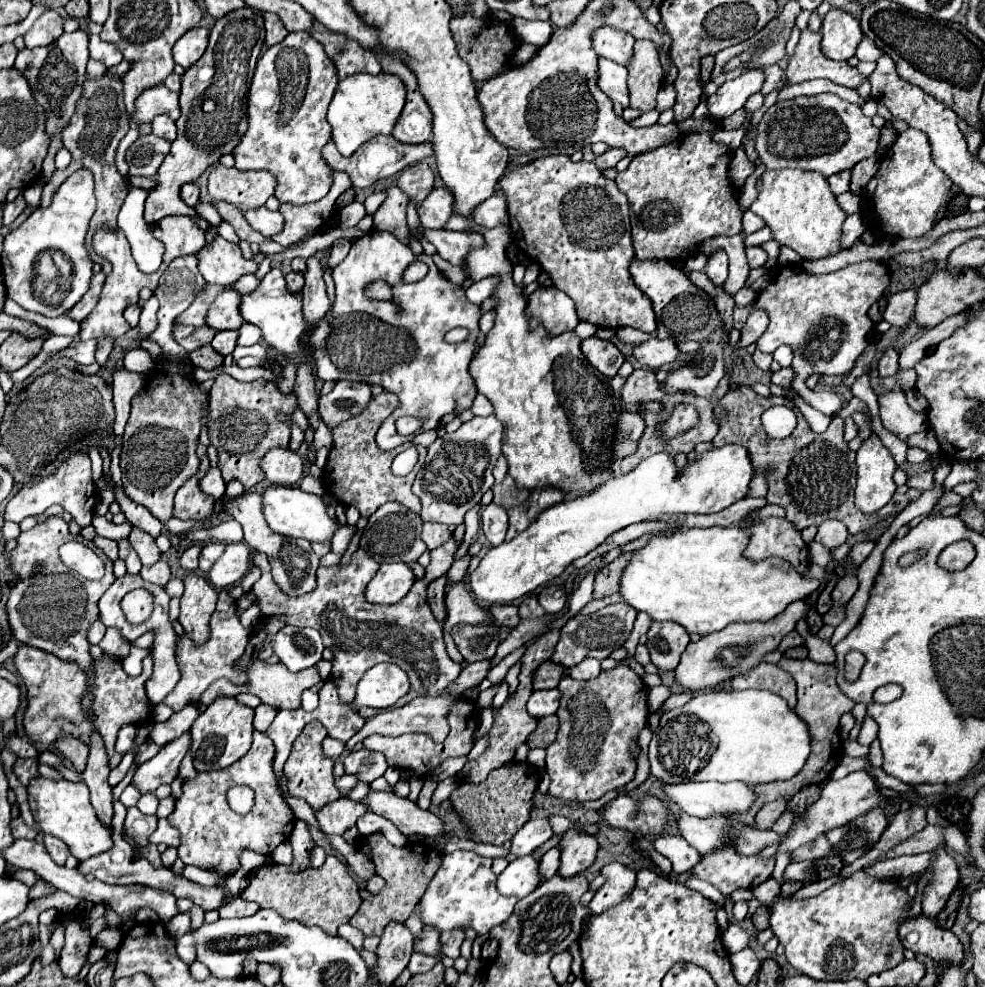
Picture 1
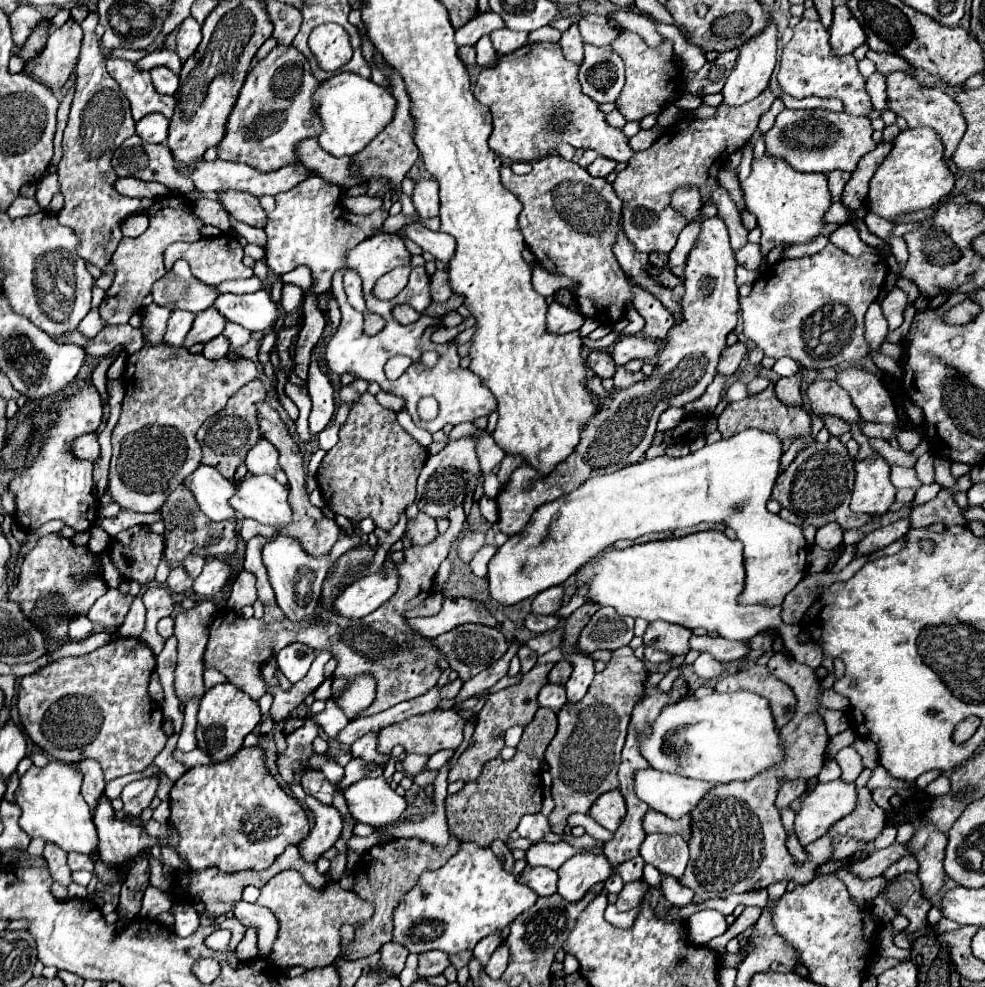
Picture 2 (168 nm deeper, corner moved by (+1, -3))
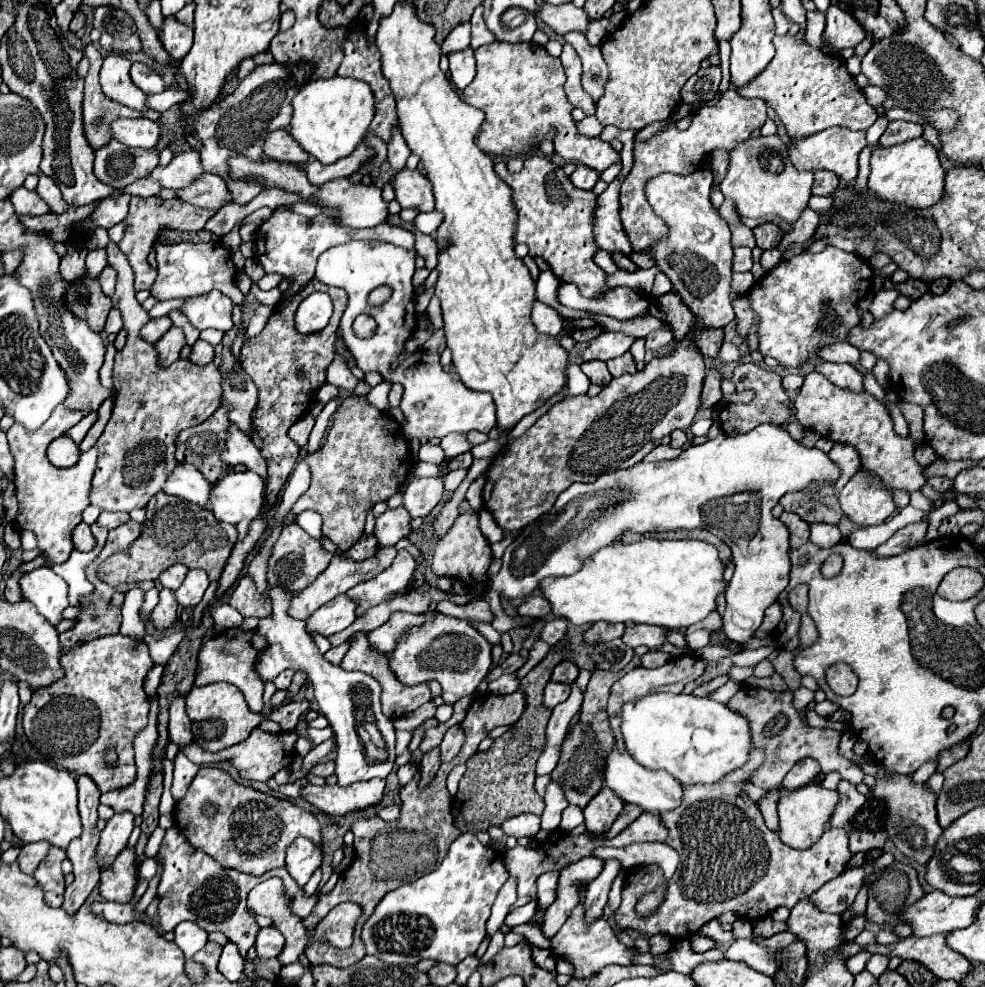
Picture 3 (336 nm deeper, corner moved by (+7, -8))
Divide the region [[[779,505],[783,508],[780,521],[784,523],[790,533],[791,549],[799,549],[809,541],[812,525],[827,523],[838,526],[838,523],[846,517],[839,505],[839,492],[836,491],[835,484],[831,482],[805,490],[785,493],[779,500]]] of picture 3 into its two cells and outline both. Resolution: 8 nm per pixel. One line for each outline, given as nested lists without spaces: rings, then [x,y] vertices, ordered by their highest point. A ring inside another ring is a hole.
[[[831,482],[785,493],[779,505],[783,512],[795,513],[811,526],[816,523],[838,526],[846,517],[839,505],[839,492]]]
[[[783,512],[780,515],[780,521],[784,523],[790,533],[791,549],[799,549],[809,541],[811,525],[808,525],[800,516],[791,512]]]

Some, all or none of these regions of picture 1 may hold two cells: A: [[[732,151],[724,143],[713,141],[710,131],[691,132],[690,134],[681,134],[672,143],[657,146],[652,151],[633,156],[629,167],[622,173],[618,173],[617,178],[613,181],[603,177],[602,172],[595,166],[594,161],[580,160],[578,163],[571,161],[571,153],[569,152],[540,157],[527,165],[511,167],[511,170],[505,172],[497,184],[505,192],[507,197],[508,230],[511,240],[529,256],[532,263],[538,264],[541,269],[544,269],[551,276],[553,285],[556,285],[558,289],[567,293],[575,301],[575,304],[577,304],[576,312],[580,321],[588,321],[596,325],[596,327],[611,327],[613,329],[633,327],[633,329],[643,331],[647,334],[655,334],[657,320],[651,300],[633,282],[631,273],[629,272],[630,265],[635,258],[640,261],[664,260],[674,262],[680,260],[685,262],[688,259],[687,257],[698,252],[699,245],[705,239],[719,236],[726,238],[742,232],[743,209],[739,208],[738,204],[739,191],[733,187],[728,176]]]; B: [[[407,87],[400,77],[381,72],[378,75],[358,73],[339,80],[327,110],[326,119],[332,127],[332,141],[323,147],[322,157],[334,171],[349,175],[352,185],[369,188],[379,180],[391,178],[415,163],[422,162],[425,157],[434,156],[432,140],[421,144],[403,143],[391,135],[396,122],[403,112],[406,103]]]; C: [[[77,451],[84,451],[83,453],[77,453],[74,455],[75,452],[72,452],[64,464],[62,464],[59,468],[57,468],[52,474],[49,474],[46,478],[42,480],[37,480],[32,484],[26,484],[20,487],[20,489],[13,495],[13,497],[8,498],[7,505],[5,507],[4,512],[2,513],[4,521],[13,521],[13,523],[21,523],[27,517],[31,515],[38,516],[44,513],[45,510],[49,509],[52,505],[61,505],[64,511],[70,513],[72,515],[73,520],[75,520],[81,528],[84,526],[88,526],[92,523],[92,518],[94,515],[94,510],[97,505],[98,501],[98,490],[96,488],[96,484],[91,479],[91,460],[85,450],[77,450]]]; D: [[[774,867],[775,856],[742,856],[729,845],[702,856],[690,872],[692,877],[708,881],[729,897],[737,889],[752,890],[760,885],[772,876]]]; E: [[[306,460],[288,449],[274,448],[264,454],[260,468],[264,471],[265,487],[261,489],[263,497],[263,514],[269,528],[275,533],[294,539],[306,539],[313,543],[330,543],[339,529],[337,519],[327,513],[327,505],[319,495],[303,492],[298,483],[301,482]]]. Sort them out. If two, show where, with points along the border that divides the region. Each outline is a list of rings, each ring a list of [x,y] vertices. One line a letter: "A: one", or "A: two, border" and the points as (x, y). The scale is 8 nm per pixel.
A: two, border (615, 180), (614, 183), (627, 199), (631, 243), (636, 257)
B: two, border (390, 135), (373, 136), (361, 144), (349, 156), (341, 153), (335, 147), (332, 139)
C: one
D: one
E: two, border (267, 485), (282, 485), (297, 486)

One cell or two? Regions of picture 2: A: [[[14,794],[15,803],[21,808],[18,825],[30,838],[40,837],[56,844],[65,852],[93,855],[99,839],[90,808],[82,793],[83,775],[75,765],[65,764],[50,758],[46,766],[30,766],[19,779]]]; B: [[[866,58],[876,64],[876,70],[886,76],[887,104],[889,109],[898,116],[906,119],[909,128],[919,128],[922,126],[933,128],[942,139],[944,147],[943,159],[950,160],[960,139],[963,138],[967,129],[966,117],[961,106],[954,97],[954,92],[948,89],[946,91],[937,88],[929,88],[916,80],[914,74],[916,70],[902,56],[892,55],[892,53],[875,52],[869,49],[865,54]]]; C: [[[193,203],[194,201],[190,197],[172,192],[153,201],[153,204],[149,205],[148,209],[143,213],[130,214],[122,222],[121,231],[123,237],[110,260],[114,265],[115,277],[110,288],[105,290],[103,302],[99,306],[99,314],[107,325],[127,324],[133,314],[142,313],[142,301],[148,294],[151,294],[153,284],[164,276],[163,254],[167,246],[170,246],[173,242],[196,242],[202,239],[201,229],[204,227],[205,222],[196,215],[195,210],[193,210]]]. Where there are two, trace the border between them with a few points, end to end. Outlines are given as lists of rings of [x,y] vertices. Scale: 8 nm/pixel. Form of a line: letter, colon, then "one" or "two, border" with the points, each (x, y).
A: one
B: two, border (885, 75), (891, 71), (905, 71), (913, 75)
C: two, border (143, 213), (148, 223), (146, 229), (135, 237), (123, 237)

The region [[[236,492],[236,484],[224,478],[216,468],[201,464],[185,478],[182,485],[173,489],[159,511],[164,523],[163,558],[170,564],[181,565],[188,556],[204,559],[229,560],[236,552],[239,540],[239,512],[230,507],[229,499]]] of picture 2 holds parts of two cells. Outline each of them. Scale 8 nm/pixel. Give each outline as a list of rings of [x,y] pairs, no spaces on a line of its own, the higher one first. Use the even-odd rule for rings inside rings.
[[[201,464],[185,478],[182,485],[194,494],[203,515],[208,516],[210,520],[240,520],[239,512],[229,504],[230,497],[236,492],[235,482],[224,478],[213,466]]]
[[[183,485],[173,489],[166,498],[162,509],[159,511],[164,523],[163,558],[170,564],[181,565],[188,556],[200,556],[204,559],[221,558],[229,560],[229,557],[236,552],[236,544],[239,540],[239,520],[230,518],[215,522],[208,516],[203,515],[194,494]]]

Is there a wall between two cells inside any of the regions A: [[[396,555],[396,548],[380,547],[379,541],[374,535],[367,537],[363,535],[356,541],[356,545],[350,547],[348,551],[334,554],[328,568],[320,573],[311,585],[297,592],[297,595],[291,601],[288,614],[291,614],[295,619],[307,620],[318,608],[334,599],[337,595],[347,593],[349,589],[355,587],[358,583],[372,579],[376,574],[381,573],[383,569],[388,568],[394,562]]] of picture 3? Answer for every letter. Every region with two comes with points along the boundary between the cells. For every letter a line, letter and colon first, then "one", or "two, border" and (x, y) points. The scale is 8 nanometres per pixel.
A: two, border (380, 547), (373, 556), (363, 560), (354, 560), (351, 557), (342, 555), (341, 552)

